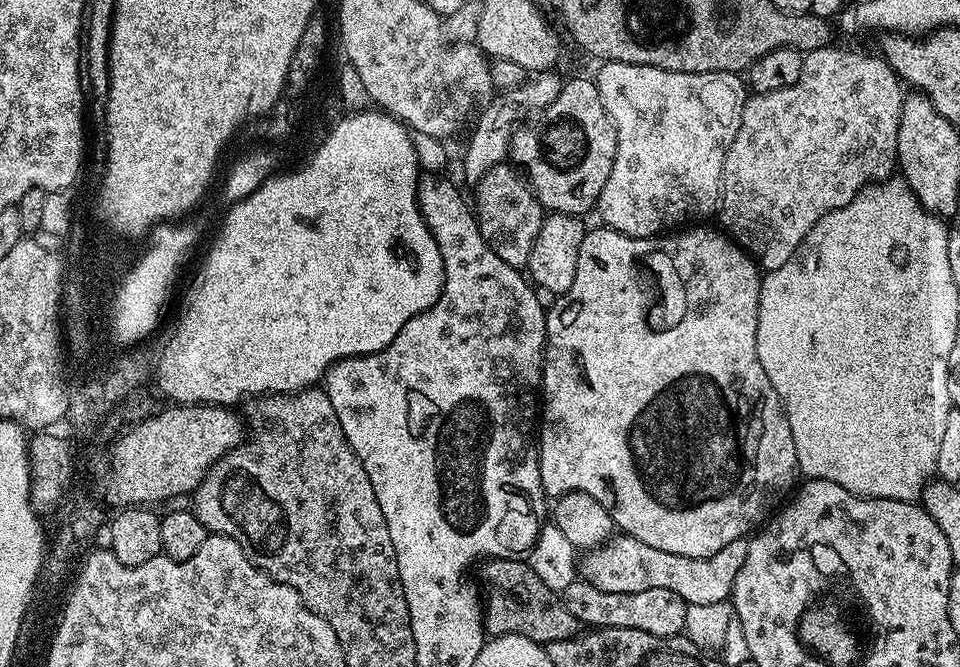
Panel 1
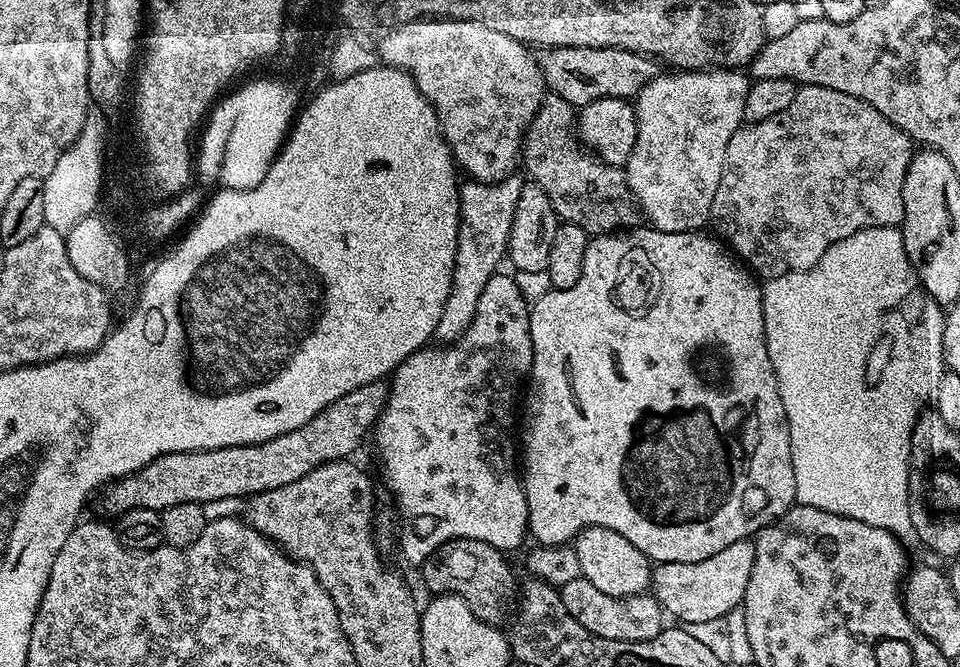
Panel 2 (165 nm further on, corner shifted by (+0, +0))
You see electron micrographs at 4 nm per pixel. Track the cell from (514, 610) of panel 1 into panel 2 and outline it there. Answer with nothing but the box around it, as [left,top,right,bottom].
[420,539,518,625]

